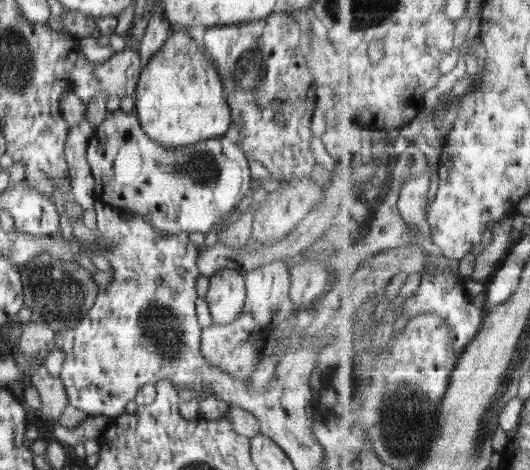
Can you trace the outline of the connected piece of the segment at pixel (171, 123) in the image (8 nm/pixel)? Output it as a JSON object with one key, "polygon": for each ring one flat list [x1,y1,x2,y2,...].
{"polygon":[[172,30,157,52,157,58,141,67,132,98,134,111,148,139,164,148,190,147,208,138,231,133,231,108,210,59,204,46,196,43,190,33]]}

